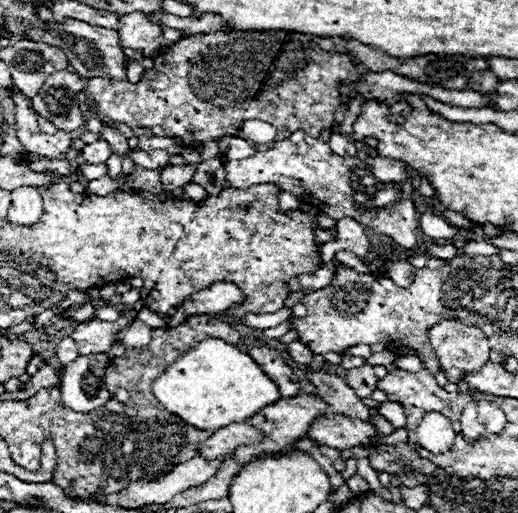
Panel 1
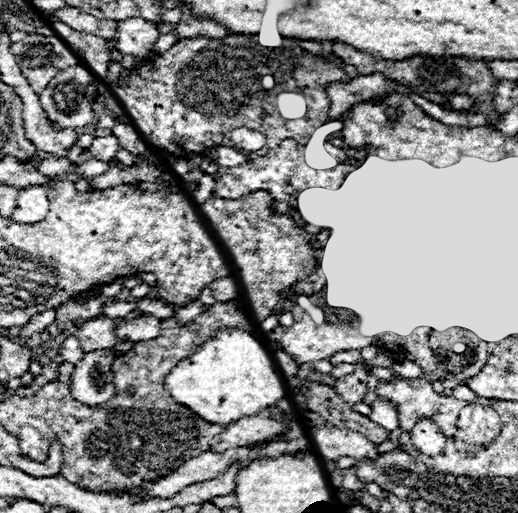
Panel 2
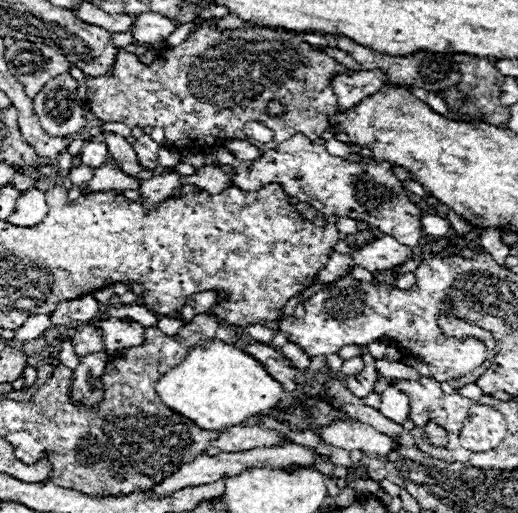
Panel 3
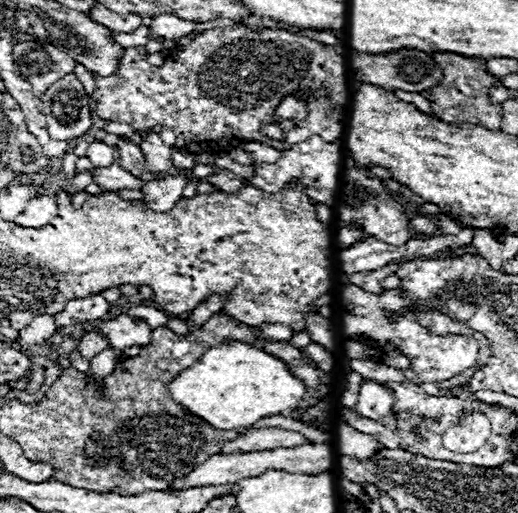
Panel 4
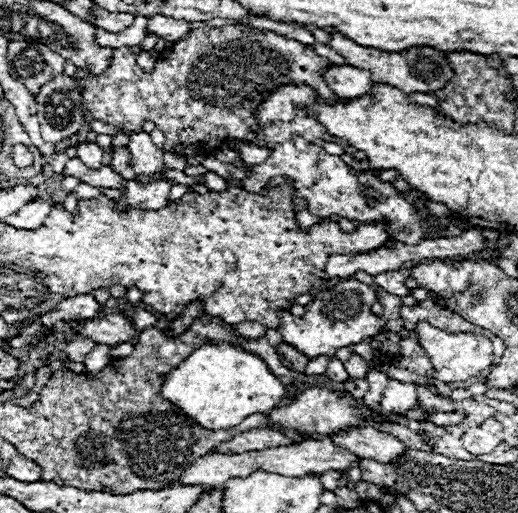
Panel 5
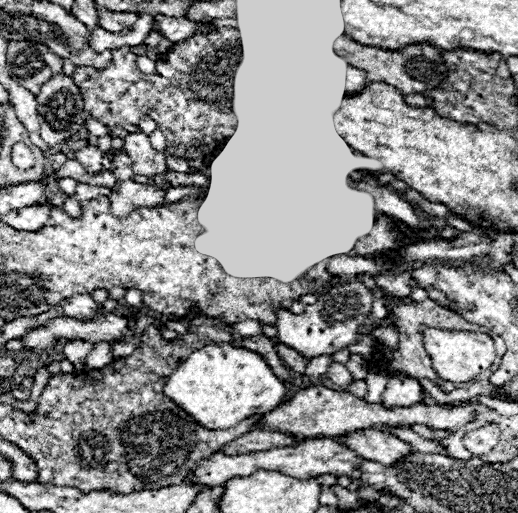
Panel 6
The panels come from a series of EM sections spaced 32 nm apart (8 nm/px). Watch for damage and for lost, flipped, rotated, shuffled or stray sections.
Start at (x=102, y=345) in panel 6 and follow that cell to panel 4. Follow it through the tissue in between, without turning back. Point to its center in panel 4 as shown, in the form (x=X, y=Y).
(x=101, y=366)

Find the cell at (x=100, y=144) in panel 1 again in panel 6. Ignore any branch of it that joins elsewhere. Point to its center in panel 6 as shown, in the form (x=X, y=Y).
(x=91, y=157)

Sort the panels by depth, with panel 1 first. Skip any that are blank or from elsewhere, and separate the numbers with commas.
1, 2, 3, 4, 5, 6

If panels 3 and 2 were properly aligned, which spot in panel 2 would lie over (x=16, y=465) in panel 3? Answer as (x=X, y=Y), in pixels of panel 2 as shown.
(x=24, y=460)

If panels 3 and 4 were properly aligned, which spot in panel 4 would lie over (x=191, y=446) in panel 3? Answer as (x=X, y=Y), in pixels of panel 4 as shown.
(x=203, y=446)

